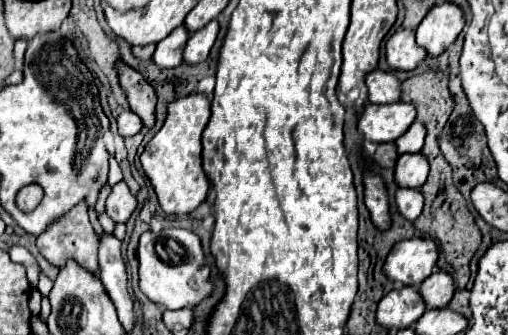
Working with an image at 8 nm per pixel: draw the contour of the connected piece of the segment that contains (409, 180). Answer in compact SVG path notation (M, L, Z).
M413 153L413 155L401 155L397 159L393 177L399 187L419 189L425 183L427 173L429 173L427 159L421 153Z

